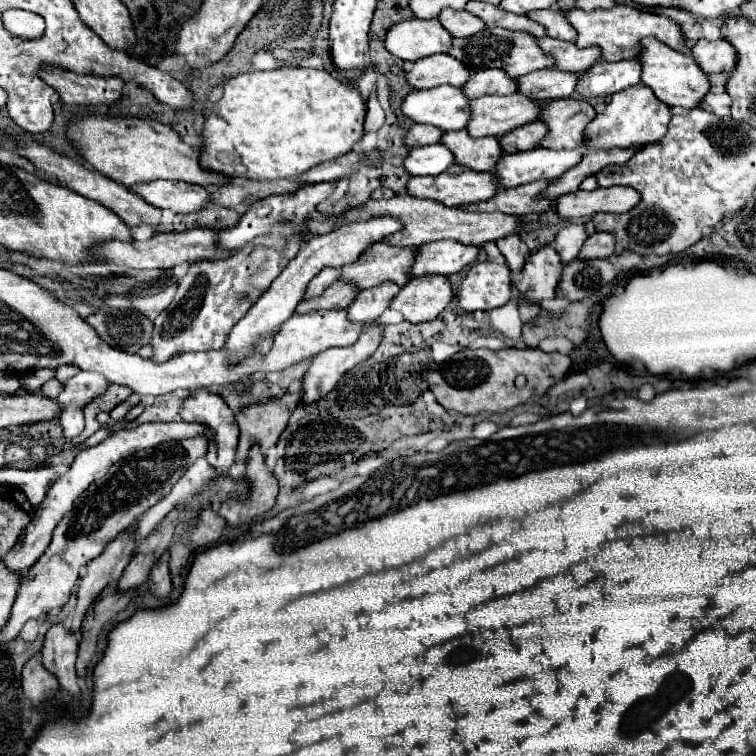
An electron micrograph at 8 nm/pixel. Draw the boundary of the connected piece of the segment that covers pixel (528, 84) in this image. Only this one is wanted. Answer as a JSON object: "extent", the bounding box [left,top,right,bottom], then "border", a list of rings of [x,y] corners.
{"extent":[518,69,582,101],"border":[[[540,69],[518,77],[518,91],[538,101],[566,99],[574,93],[582,73],[562,73],[560,69]]]}

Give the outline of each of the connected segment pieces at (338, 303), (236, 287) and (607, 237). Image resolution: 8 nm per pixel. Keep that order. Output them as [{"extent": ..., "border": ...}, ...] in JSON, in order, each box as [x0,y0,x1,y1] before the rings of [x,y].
[{"extent":[296,277,360,313],"border":[[[338,277],[338,281],[334,281],[334,285],[330,285],[320,297],[316,299],[308,299],[308,301],[300,301],[296,313],[310,313],[316,309],[346,309],[350,307],[350,301],[354,301],[354,295],[360,293],[360,289],[350,283],[350,281],[342,281]]]},{"extent":[150,181,334,363],"border":[[[326,181],[326,183],[304,185],[294,195],[266,197],[262,201],[256,201],[234,227],[220,231],[218,249],[228,251],[230,255],[224,259],[204,259],[204,261],[196,261],[190,265],[188,273],[178,283],[174,301],[154,321],[154,333],[152,333],[152,343],[150,343],[154,353],[150,359],[154,363],[162,363],[162,361],[170,361],[170,357],[176,357],[178,353],[184,353],[184,351],[188,353],[188,351],[222,349],[232,327],[246,315],[250,305],[254,305],[254,301],[258,301],[258,297],[262,297],[262,293],[266,293],[266,289],[270,289],[270,283],[282,273],[282,269],[288,265],[288,261],[296,257],[296,253],[304,245],[306,237],[310,237],[310,233],[306,229],[308,219],[316,211],[318,203],[324,201],[332,191],[334,191],[332,181]]]},{"extent":[578,233,614,259],"border":[[[594,233],[592,237],[586,239],[578,259],[606,259],[614,253],[614,235],[612,233]]]}]

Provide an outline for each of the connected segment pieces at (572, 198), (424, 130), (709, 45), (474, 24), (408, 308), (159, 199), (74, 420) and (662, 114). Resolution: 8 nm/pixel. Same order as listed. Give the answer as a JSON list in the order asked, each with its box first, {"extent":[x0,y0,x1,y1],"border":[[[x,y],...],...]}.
[{"extent":[556,187,640,219],"border":[[[598,187],[594,191],[576,191],[576,193],[568,193],[558,197],[556,201],[556,211],[566,217],[566,219],[580,219],[580,217],[590,217],[596,213],[628,213],[632,209],[632,205],[638,205],[640,201],[640,193],[632,187]]]},{"extent":[406,125,444,147],"border":[[[414,125],[406,135],[406,145],[410,145],[410,147],[432,145],[432,143],[438,143],[442,139],[442,135],[444,135],[444,131],[434,125]]]},{"extent":[692,39,738,73],"border":[[[700,39],[692,47],[694,61],[702,67],[704,73],[732,73],[734,65],[738,63],[738,53],[734,53],[734,47],[726,39]]]},{"extent":[438,9,486,37],"border":[[[442,9],[438,15],[438,21],[454,35],[454,37],[472,37],[474,33],[480,33],[486,29],[486,23],[472,13],[466,11],[454,11],[454,9]]]},{"extent":[388,275,454,323],"border":[[[422,275],[422,277],[410,279],[400,289],[400,293],[390,301],[388,307],[400,311],[404,315],[404,319],[410,321],[410,323],[424,323],[424,321],[436,319],[446,309],[446,305],[450,303],[452,295],[454,293],[452,293],[452,287],[448,283],[448,277],[444,277],[444,275]]]},{"extent":[132,181,210,213],"border":[[[152,181],[132,187],[146,203],[174,213],[200,211],[210,203],[210,191],[182,181]]]},{"extent":[56,371,108,439],"border":[[[80,371],[64,383],[64,389],[56,401],[64,409],[59,419],[66,439],[72,439],[83,431],[85,426],[83,410],[86,403],[104,393],[106,387],[108,381],[102,375],[90,371]]]},{"extent":[586,83,672,149],"border":[[[642,83],[622,91],[614,93],[610,97],[610,103],[606,105],[606,111],[600,113],[588,127],[586,127],[586,137],[588,137],[588,147],[590,149],[614,149],[614,147],[630,147],[630,145],[646,145],[646,143],[656,143],[664,137],[668,123],[672,119],[670,105],[658,101],[654,97],[654,91]]]}]

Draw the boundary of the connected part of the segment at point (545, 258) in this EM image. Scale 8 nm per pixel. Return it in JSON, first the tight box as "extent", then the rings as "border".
{"extent":[516,245,562,303],"border":[[[550,245],[532,253],[522,269],[520,281],[516,283],[520,299],[526,303],[554,299],[560,281],[560,267],[562,263],[558,259],[558,253]]]}

